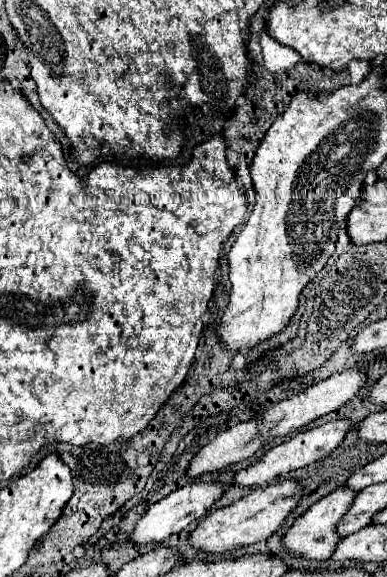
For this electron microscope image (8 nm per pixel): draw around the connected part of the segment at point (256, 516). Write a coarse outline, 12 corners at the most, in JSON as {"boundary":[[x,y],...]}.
{"boundary":[[293,478],[209,512],[191,544],[213,554],[265,540],[303,496]]}

